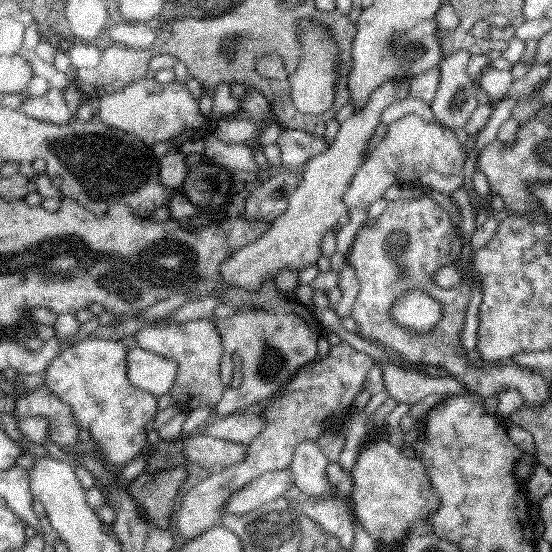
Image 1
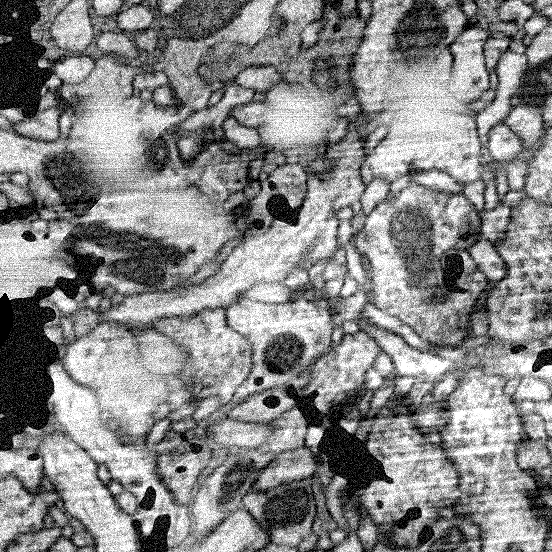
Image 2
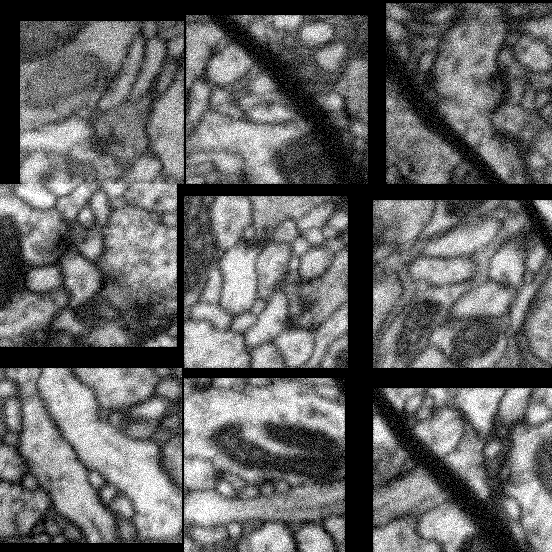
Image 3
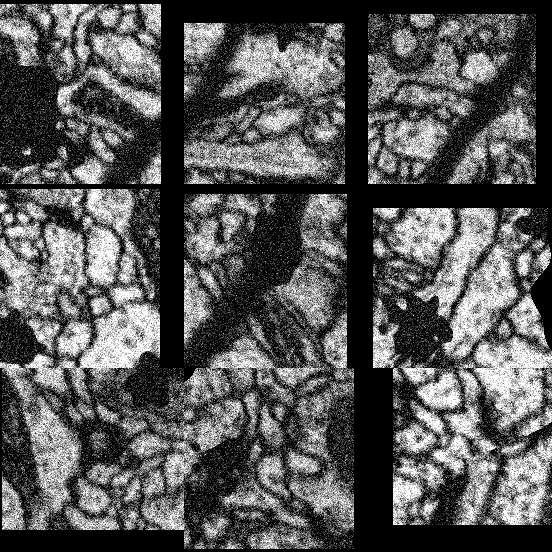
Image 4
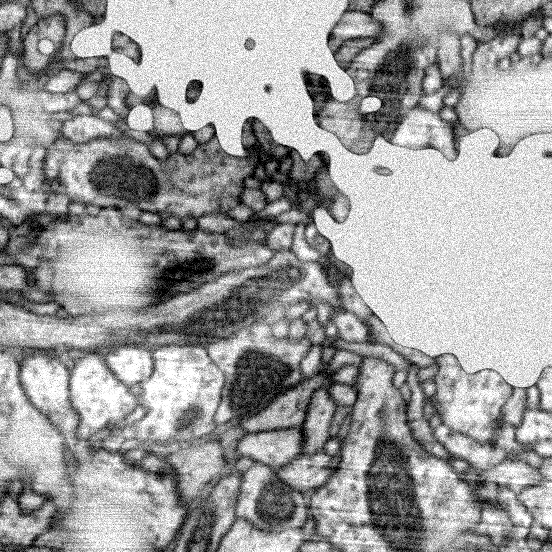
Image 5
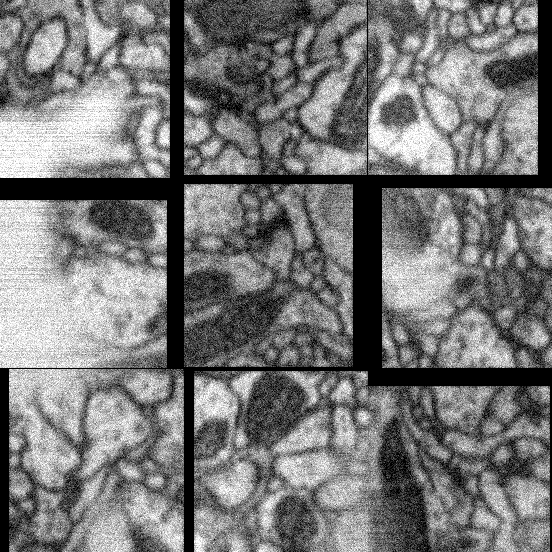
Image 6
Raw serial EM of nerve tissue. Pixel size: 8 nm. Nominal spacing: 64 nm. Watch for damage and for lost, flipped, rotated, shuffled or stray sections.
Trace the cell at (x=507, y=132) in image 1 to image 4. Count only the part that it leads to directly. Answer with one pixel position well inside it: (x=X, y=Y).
(x=41, y=333)

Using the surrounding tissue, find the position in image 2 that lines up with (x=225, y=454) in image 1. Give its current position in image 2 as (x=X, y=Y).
(x=240, y=437)

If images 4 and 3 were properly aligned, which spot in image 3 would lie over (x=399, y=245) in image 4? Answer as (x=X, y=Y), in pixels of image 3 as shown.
(x=138, y=385)

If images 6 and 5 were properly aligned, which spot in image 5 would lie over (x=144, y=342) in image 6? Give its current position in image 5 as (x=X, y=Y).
(x=151, y=305)

